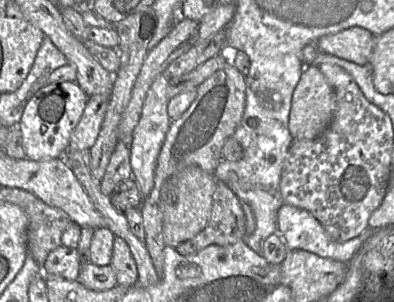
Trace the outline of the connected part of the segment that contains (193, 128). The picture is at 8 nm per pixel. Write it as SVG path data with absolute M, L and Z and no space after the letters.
M232 62L214 72L196 88L197 95L189 108L176 120L172 120L169 130L157 158L154 175L154 186L140 206L145 230L145 246L152 259L159 280L163 277L163 249L166 246L163 238L163 214L165 208L176 200L176 176L189 166L197 166L209 174L214 174L222 160L222 147L227 138L232 137L239 126L246 104L246 76Z

